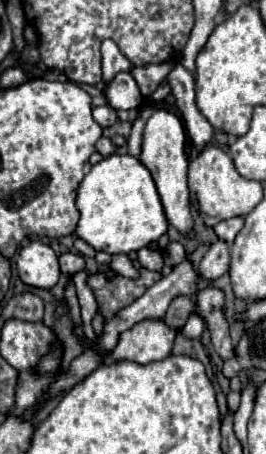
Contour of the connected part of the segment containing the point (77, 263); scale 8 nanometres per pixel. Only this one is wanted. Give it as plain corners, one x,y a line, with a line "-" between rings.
68,252
68,254
62,254
62,256
60,256
60,270
62,270
64,274
74,276
76,272
80,272
80,270
84,270
84,268
86,268
86,266
84,266
84,258
82,258
80,254

